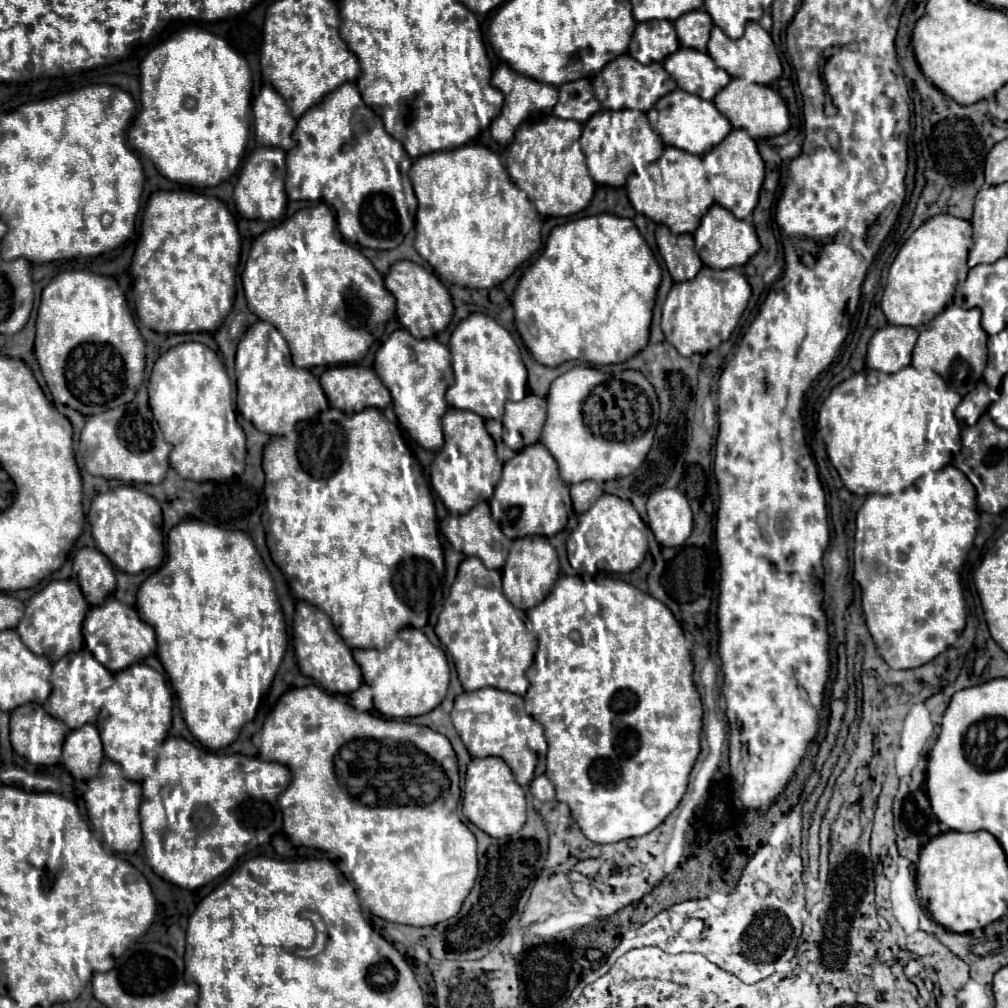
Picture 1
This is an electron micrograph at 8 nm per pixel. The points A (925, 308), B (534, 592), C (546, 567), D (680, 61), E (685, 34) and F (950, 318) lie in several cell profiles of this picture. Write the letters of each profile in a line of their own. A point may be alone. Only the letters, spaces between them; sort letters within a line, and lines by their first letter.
A
B C
D
E
F

